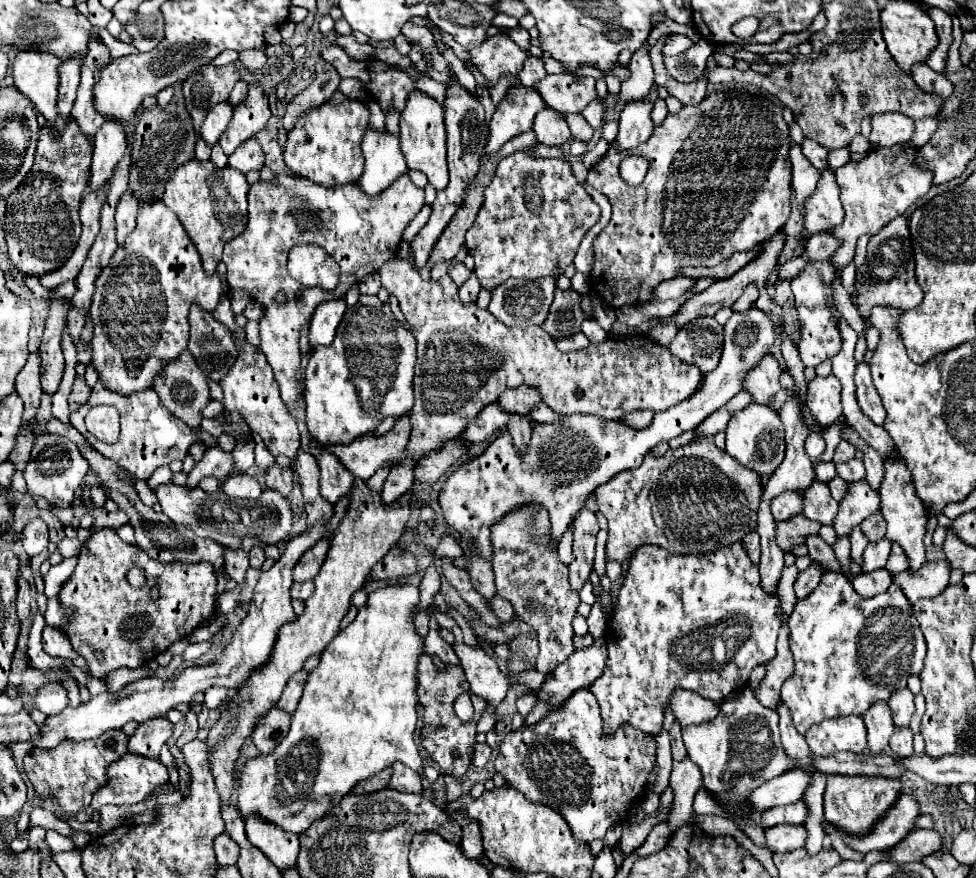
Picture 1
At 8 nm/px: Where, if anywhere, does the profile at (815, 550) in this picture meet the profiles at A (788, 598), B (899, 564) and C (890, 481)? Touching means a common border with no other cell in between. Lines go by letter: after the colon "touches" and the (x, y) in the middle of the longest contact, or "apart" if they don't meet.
A: apart
B: apart
C: apart

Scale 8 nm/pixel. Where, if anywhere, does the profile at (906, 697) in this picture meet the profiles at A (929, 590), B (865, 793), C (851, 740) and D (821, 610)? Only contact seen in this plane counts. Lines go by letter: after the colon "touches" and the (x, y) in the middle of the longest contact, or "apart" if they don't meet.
A: apart
B: apart
C: apart
D: touches (895, 691)

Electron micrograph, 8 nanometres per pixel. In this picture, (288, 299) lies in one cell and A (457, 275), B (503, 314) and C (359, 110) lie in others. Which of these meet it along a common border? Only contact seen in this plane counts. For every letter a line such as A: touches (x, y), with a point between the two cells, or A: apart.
A: apart
B: apart
C: touches (305, 177)

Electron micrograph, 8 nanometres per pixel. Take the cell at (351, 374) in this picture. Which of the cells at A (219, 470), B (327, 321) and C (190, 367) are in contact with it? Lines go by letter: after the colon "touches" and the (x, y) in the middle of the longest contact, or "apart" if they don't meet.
A: apart
B: touches (335, 331)
C: apart

